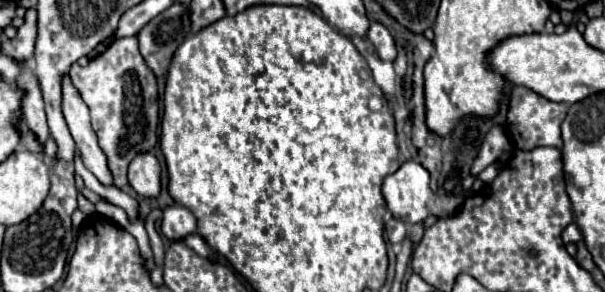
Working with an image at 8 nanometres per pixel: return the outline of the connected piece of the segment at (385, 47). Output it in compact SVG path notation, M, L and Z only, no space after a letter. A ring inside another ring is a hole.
M371 21L369 25L369 31L367 31L367 39L373 43L373 47L377 49L379 57L383 61L393 61L395 59L395 43L393 43L393 37L389 35L389 31L377 23L377 21Z

